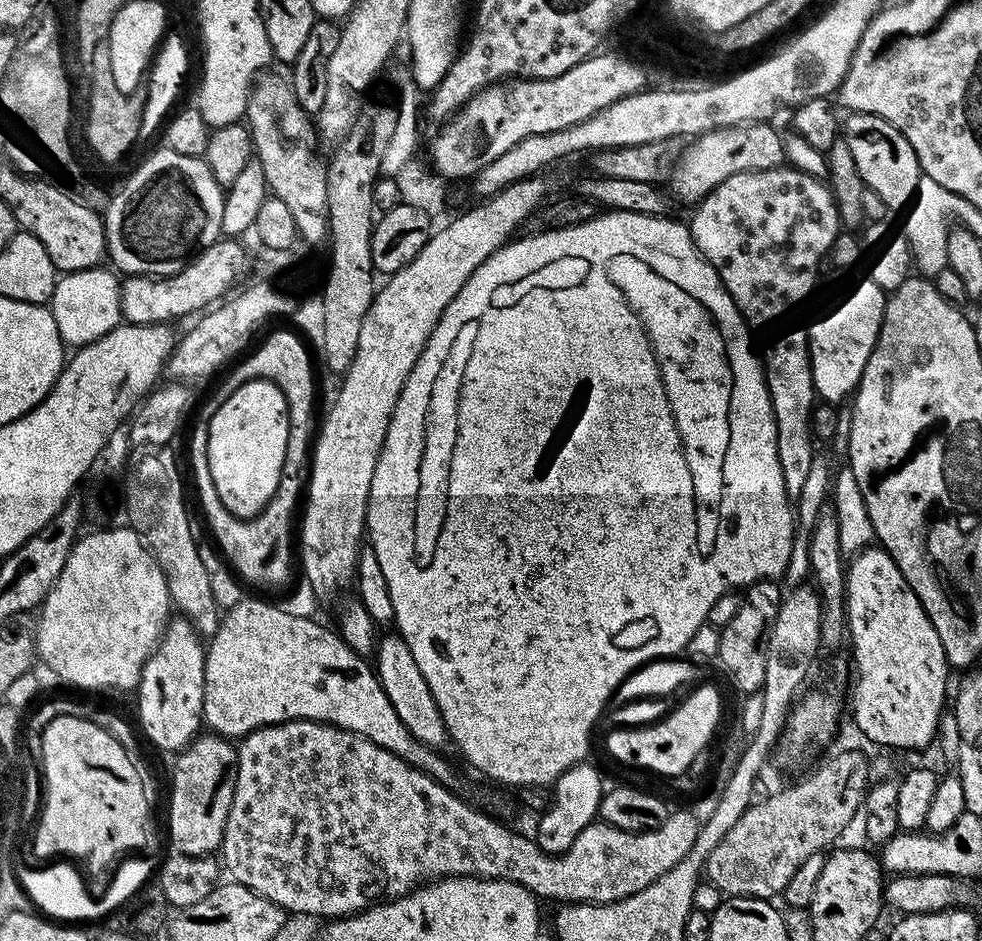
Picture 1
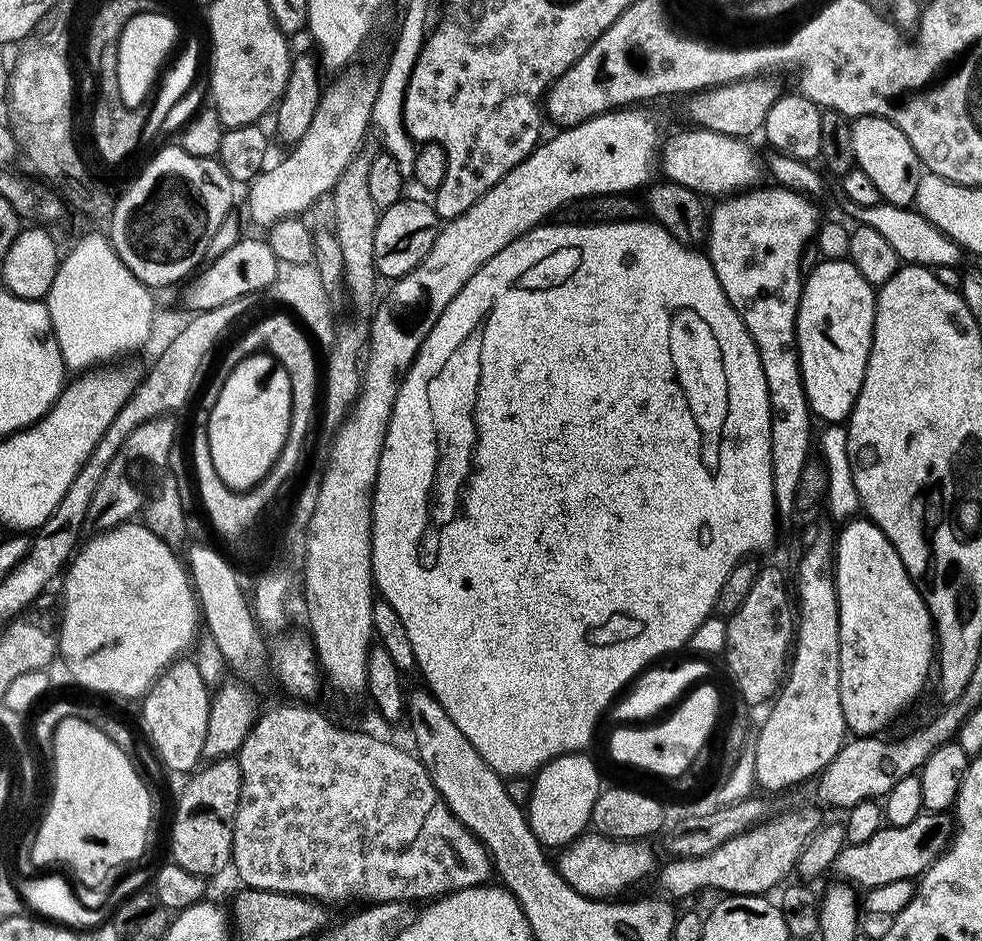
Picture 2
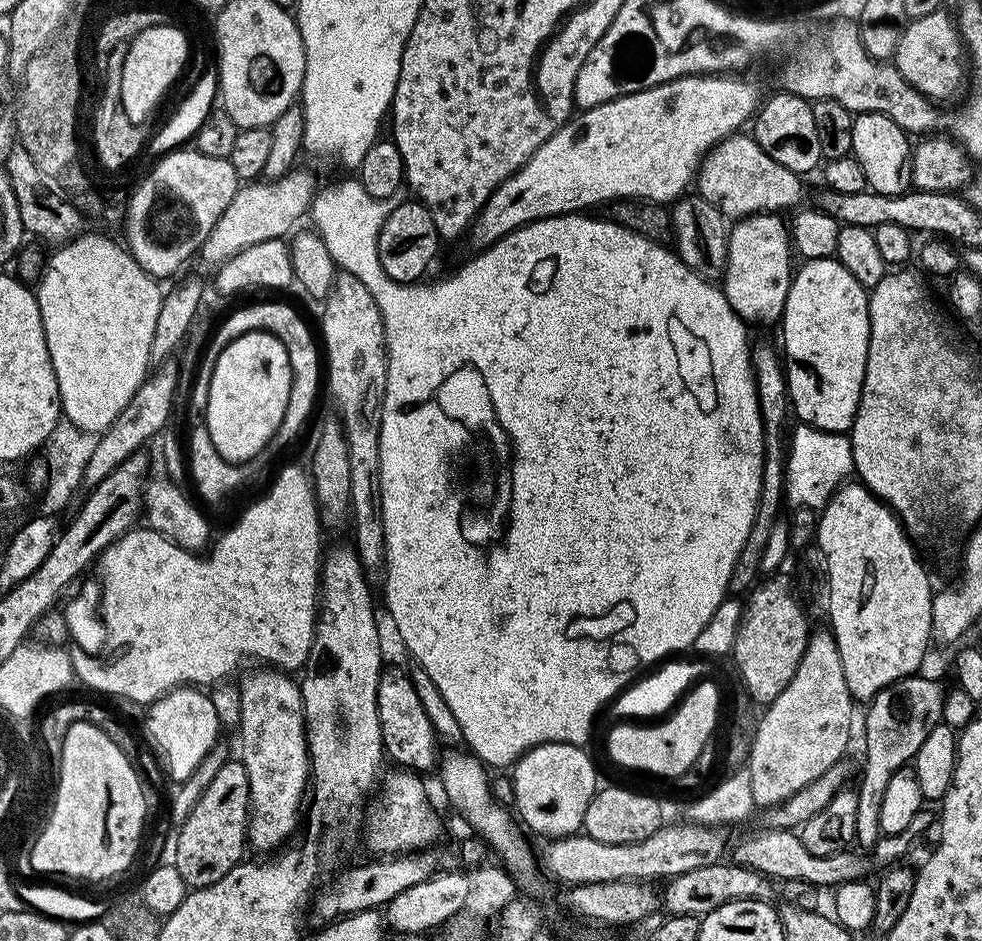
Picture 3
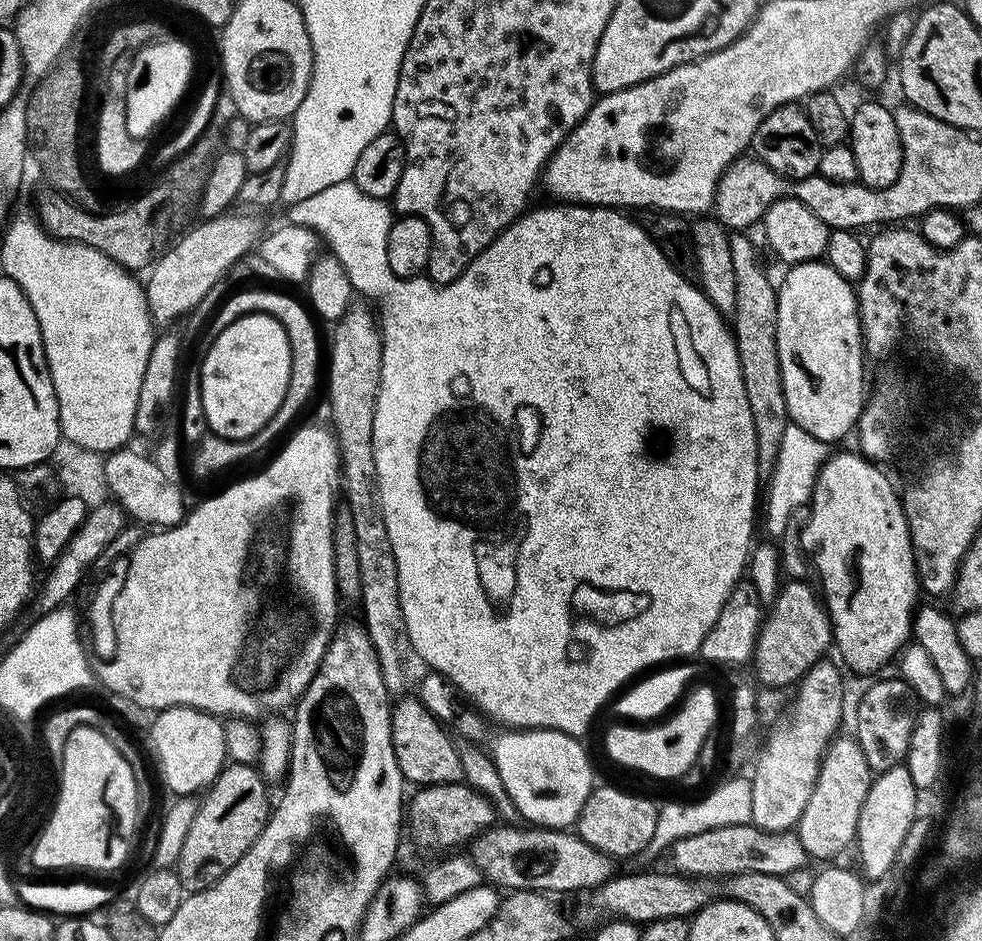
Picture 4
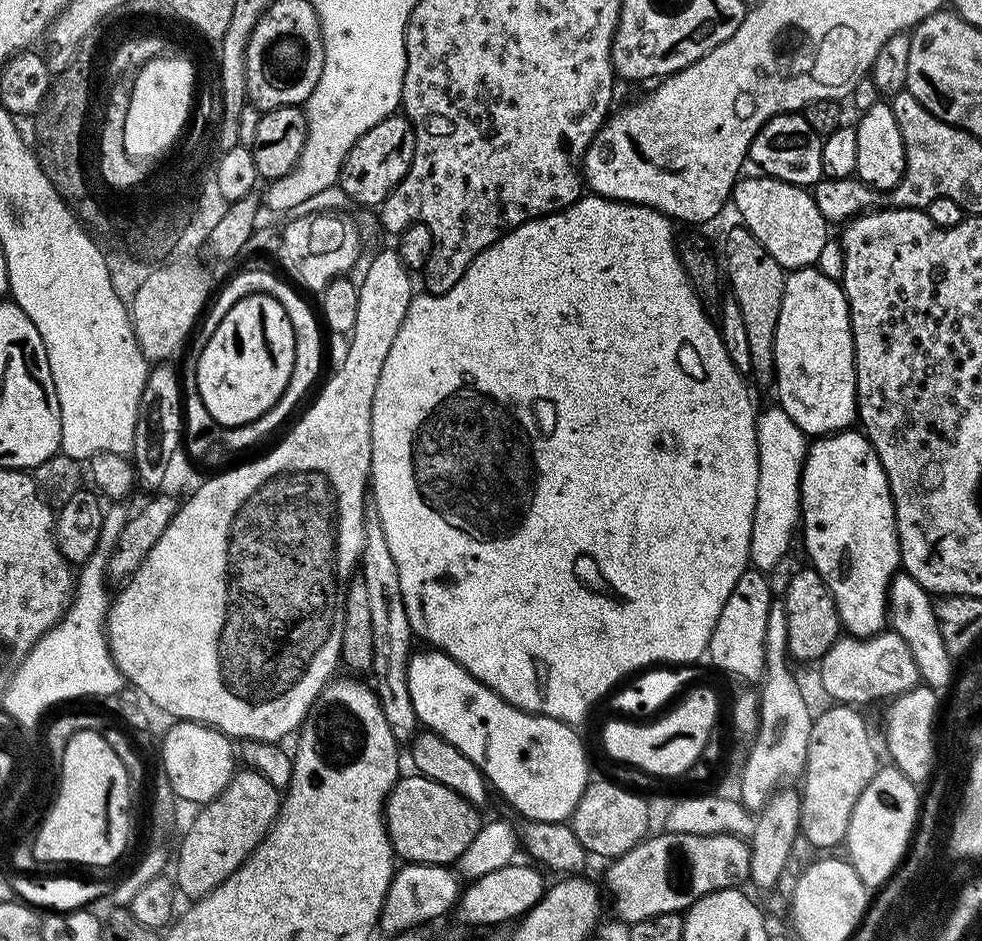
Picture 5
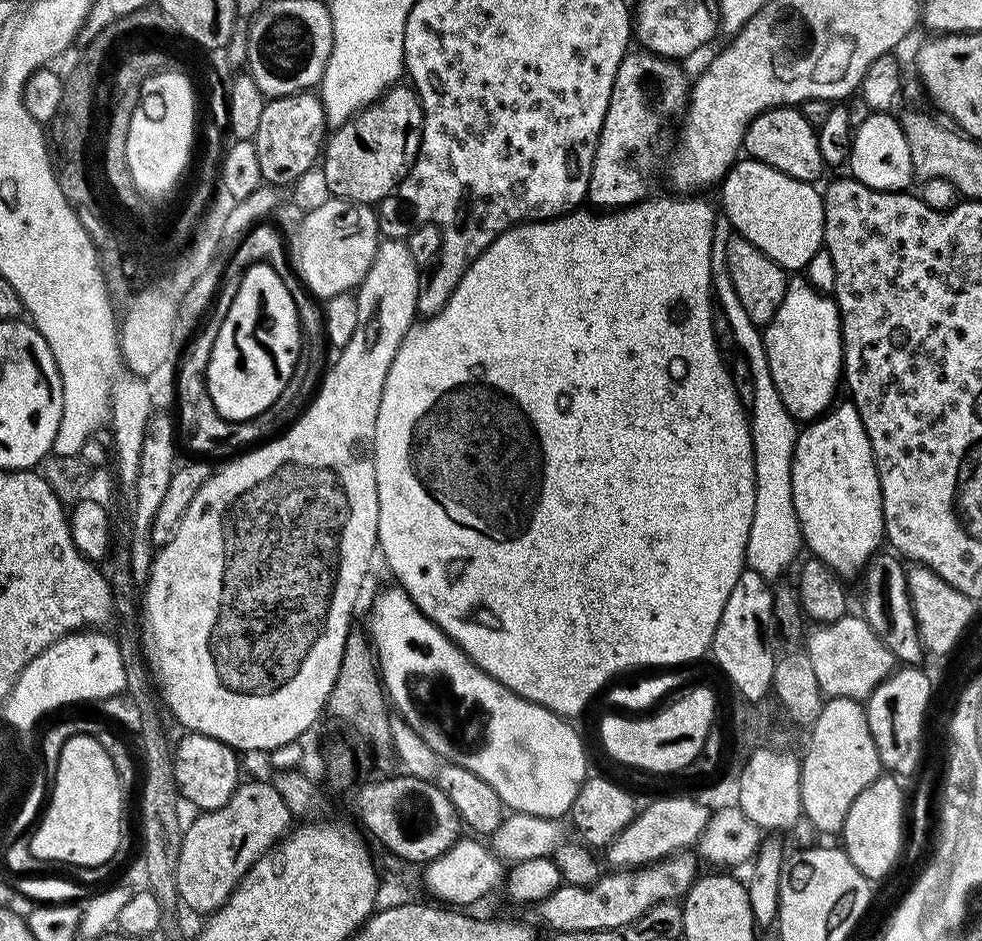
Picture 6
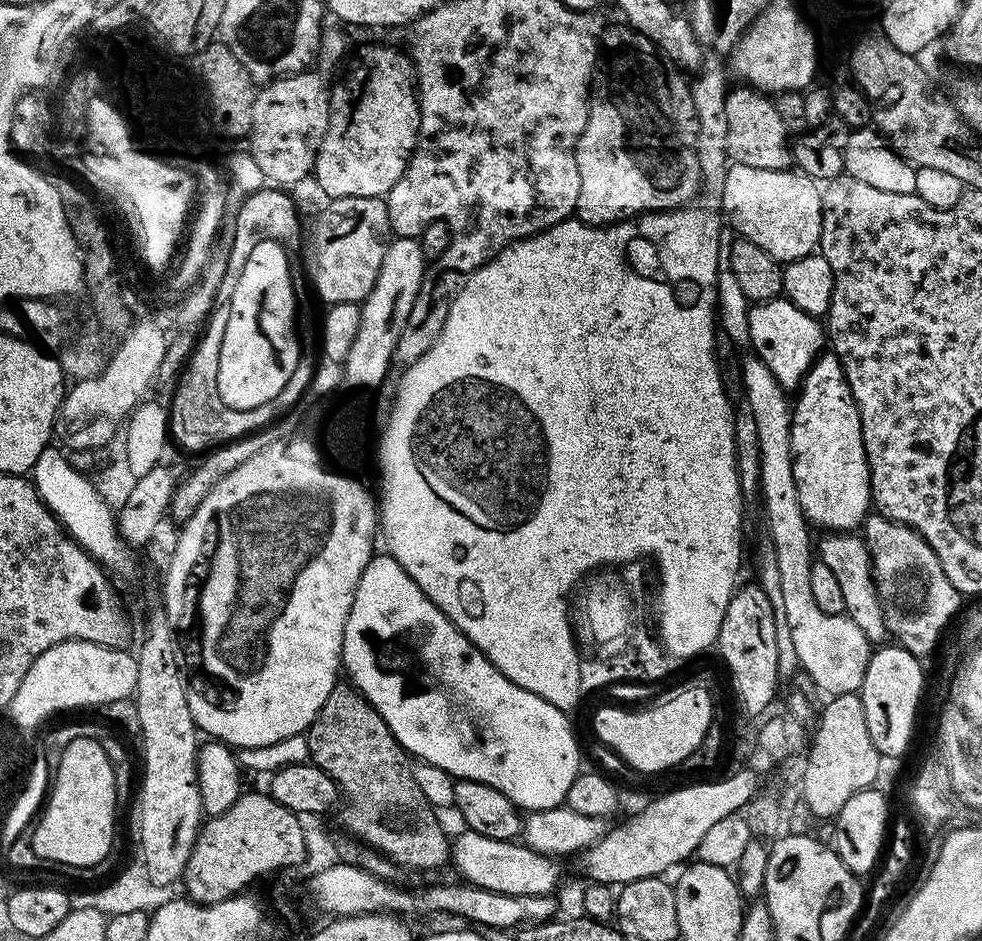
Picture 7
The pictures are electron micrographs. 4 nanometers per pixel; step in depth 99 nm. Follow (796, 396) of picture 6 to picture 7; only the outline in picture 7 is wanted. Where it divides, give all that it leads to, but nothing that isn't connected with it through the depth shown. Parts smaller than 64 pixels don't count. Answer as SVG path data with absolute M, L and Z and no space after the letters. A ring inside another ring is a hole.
M787 298L756 302L748 309L751 351L770 366L774 378L786 390L799 389L804 375L826 348L826 328L817 317L798 310Z

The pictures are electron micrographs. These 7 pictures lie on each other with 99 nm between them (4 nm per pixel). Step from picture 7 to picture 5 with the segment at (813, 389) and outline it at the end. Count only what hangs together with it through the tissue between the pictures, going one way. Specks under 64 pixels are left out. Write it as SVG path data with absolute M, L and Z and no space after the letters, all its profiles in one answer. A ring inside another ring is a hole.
M863 431L834 432L831 436L813 439L807 445L801 470L800 515L804 548L812 559L809 560L811 567L822 574L830 594L834 594L843 631L861 638L877 636L885 631L888 624L888 588L900 568L900 547L886 470L882 470L882 462L878 462L878 454Z

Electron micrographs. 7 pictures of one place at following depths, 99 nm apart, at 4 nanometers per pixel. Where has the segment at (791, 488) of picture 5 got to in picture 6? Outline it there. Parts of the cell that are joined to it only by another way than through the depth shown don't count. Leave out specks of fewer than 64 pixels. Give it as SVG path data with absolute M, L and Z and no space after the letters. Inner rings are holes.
M723 212L717 213L714 224L714 241L711 242L711 278L717 307L726 314L732 327L736 348L750 366L751 382L754 383L754 406L749 409L749 428L752 432L752 453L755 464L754 518L751 519L747 548L744 551L745 567L760 574L769 582L788 567L802 548L800 524L793 504L792 462L793 450L799 436L797 421L786 410L770 374L763 331L747 317L734 284L726 268L726 243L734 234L732 223Z

